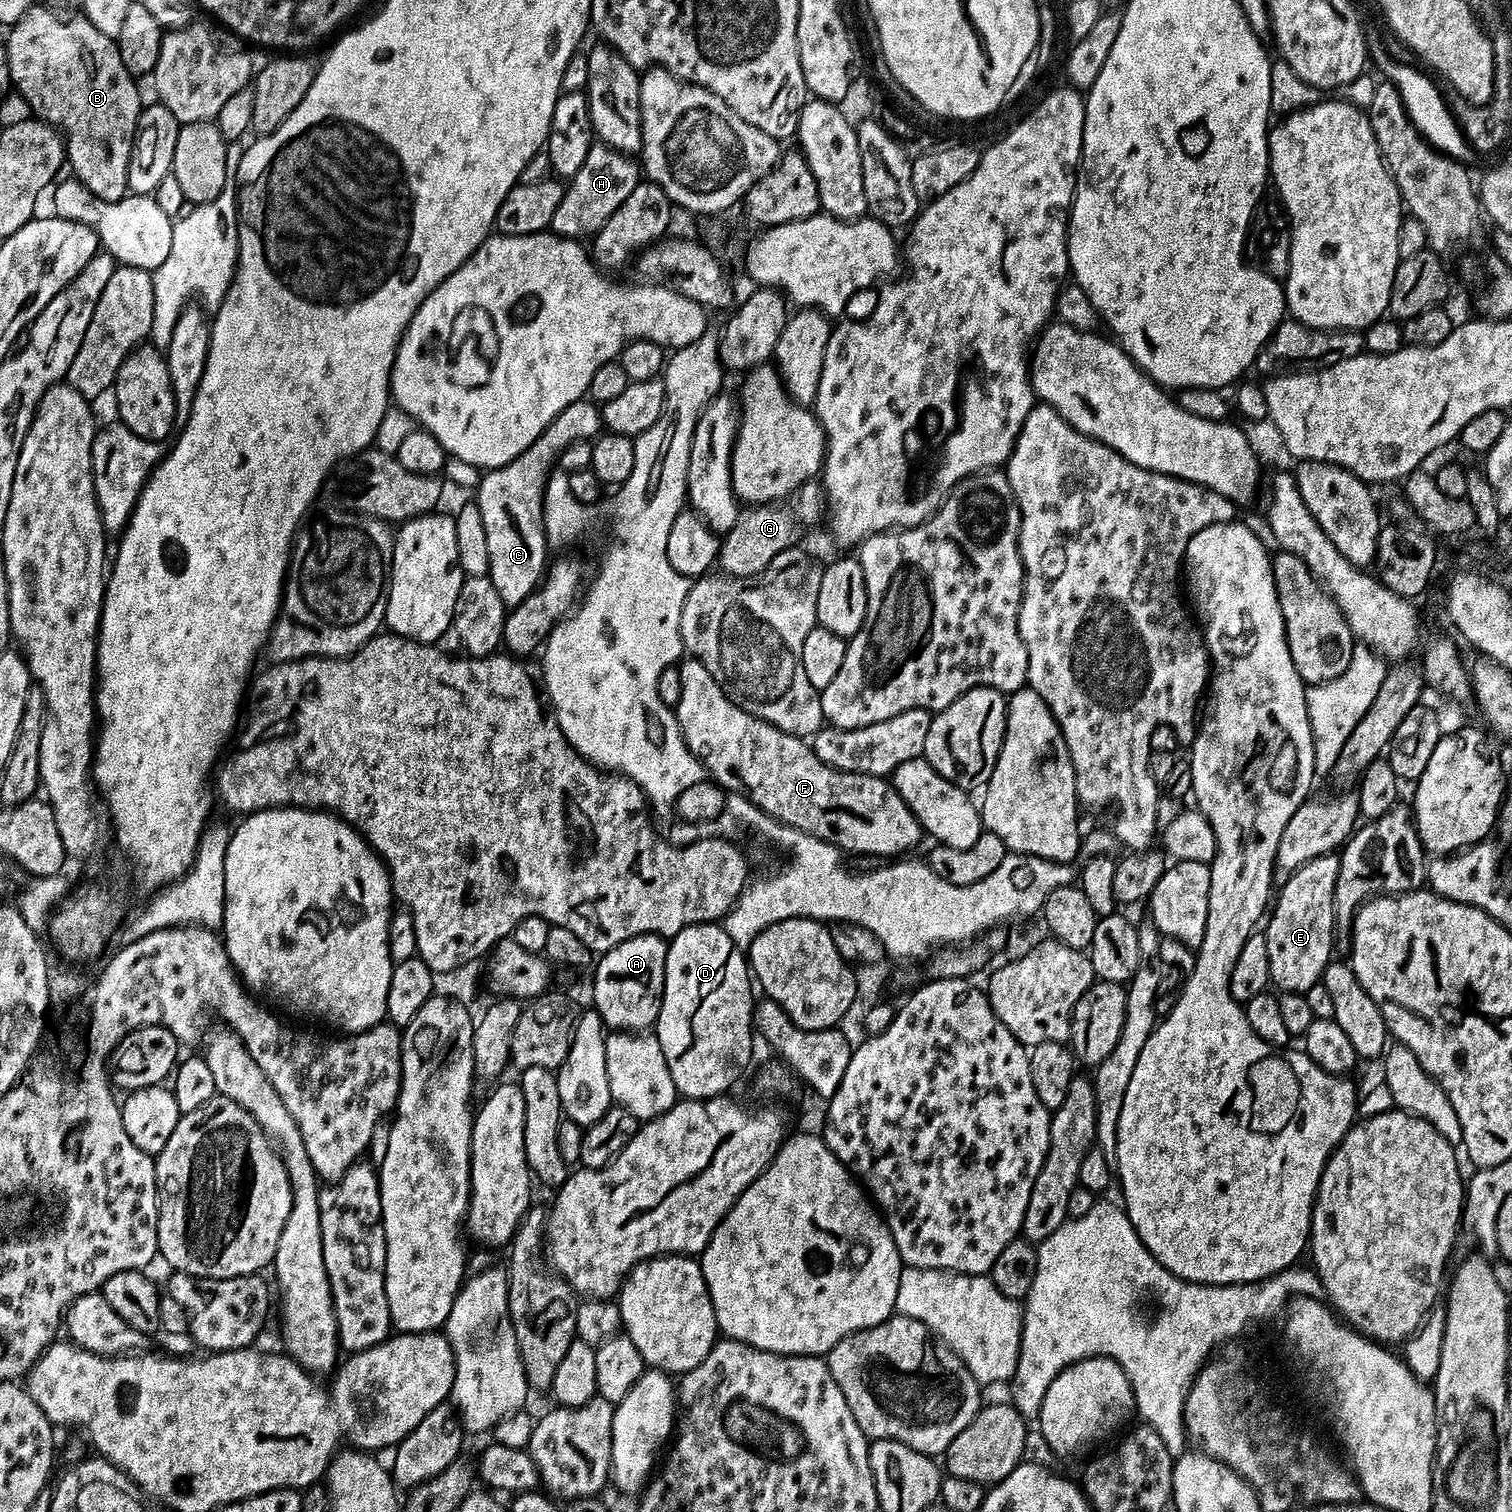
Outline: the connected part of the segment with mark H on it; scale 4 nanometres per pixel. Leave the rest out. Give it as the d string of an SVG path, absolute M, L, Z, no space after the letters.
M593 142L586 154L586 162L582 162L578 174L567 181L562 202L558 202L558 210L554 210L551 231L557 236L591 237L600 231L610 214L614 214L614 210L626 202L626 197L634 191L634 186L640 183L642 168L631 155L615 152L608 144Z

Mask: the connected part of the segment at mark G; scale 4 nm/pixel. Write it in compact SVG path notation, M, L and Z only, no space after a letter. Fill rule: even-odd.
M809 482L797 488L783 502L741 507L734 526L730 526L730 530L723 533L718 557L719 571L730 576L753 576L766 570L766 566L770 566L770 562L774 562L774 558L778 558L782 550L797 547L801 543L800 535L803 534L804 528L818 523L820 515L822 520L825 512L824 490L816 482Z

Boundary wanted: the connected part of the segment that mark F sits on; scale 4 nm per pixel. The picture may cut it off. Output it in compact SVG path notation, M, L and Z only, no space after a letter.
M684 658L679 661L678 667L681 697L674 707L676 721L684 735L686 746L704 763L707 775L721 788L732 794L746 796L751 804L761 808L766 815L774 817L781 824L816 836L845 853L865 852L868 856L888 856L884 858L911 853L908 851L922 837L920 823L918 818L914 818L910 806L902 802L902 798L885 777L867 776L861 772L839 772L838 769L831 768L818 759L807 739L786 734L778 730L778 726L762 722L754 718L754 714L746 714L746 710L742 710L742 706L733 702L724 693L722 686L714 682L714 674L710 674L710 670L706 670L700 660Z

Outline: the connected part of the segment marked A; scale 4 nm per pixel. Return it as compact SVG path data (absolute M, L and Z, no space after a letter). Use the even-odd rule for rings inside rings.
M636 935L603 953L595 961L596 973L592 976L592 1000L596 1003L593 1004L595 1012L604 1019L605 1029L618 1032L648 1032L655 1025L662 1006L667 953L668 943L665 937Z

